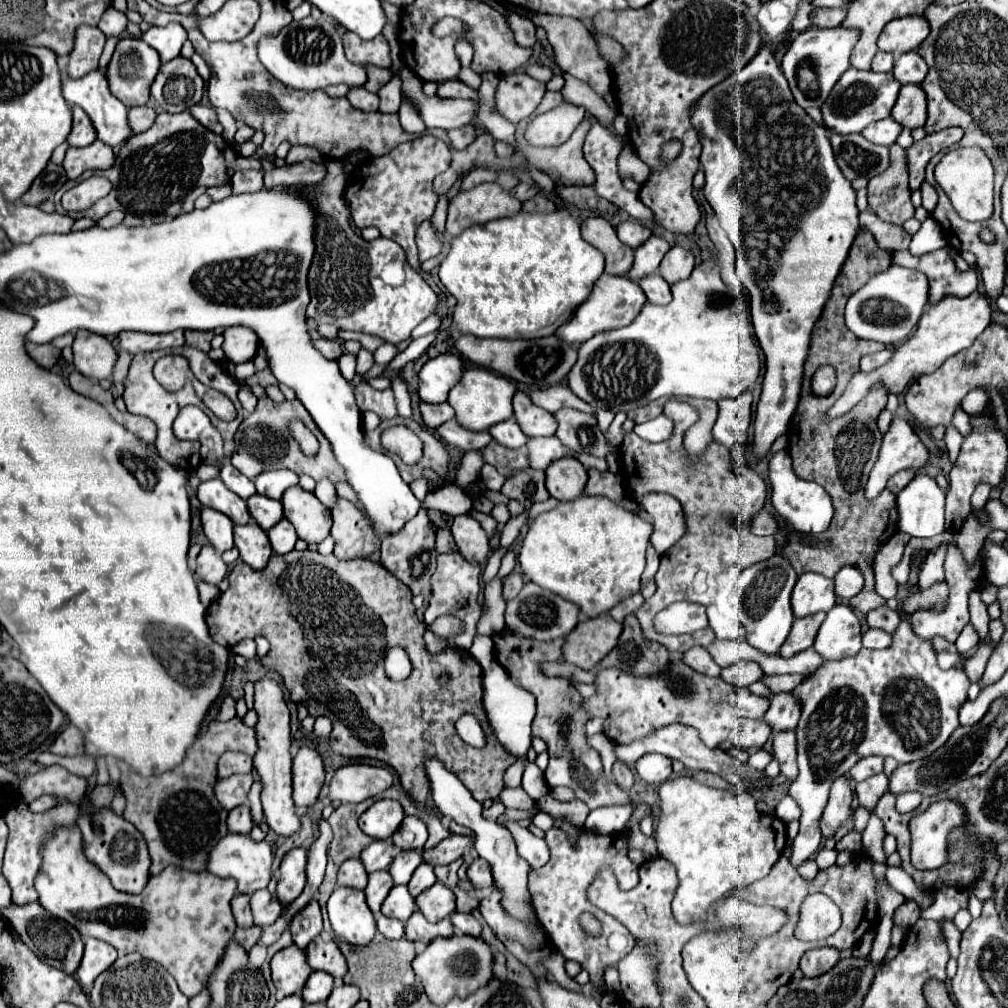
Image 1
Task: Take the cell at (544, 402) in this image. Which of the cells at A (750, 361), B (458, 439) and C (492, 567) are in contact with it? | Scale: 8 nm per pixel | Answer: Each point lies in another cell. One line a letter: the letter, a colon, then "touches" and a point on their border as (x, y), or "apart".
A: touches (579, 397)
B: apart
C: apart

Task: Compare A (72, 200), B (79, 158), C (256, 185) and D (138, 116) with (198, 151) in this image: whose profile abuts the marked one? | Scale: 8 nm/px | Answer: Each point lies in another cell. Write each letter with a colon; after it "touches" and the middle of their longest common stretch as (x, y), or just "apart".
A: touches (102, 195)
B: touches (108, 167)
C: touches (244, 170)
D: touches (148, 127)

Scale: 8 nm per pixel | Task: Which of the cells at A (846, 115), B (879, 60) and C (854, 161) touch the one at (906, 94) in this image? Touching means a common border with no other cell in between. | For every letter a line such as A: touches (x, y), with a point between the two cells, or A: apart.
A: touches (895, 101)
B: apart
C: apart

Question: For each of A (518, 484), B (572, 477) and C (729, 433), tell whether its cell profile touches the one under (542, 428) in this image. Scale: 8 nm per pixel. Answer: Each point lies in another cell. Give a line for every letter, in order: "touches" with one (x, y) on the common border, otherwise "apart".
A: apart
B: apart
C: apart

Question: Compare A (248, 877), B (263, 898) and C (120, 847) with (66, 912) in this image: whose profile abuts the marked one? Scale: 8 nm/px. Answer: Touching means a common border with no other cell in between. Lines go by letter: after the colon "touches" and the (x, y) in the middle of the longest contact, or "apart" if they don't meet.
A: touches (224, 877)
B: apart
C: touches (103, 872)

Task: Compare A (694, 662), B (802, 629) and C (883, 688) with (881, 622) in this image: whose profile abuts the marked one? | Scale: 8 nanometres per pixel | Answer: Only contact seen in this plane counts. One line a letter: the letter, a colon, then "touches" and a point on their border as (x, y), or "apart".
A: apart
B: apart
C: touches (898, 627)

